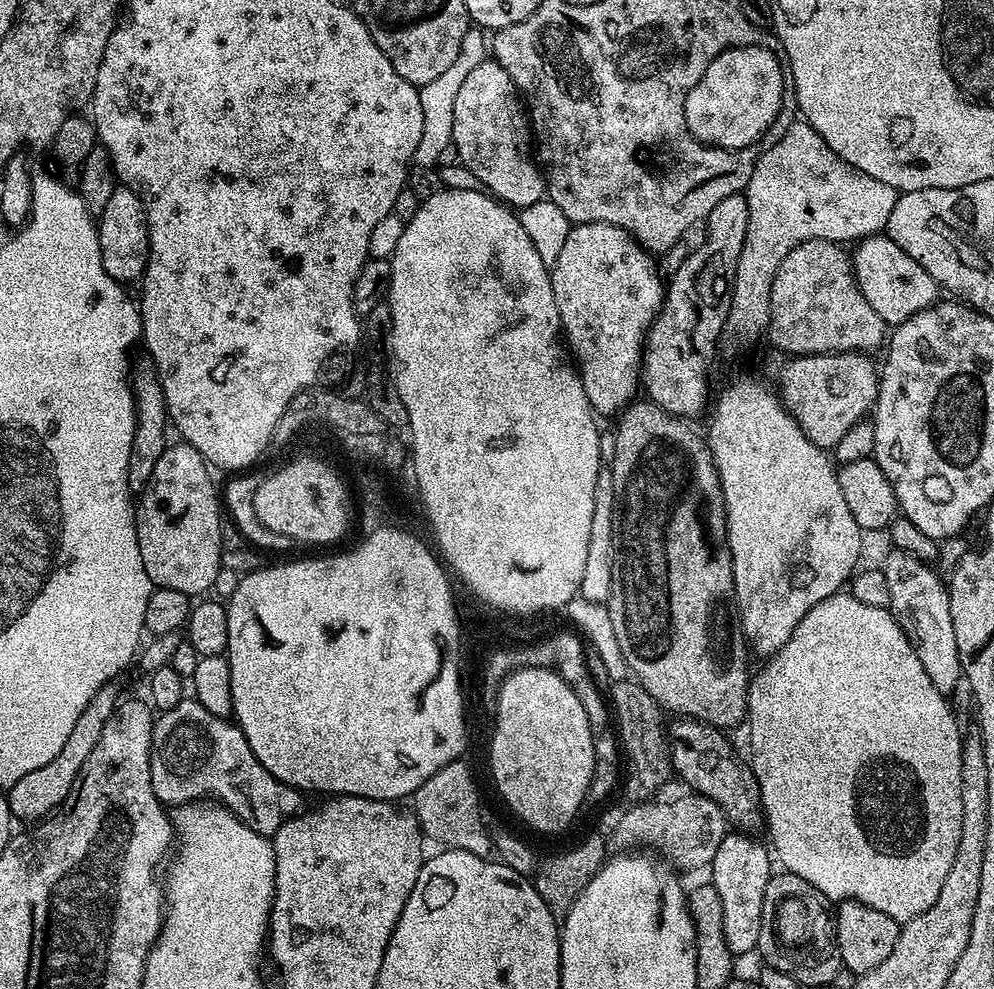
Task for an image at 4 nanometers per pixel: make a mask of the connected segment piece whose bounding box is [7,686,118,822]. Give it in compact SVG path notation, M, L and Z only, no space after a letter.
M112 686L99 688L94 698L86 702L86 710L78 714L78 722L74 722L74 730L70 730L70 738L66 738L66 746L62 746L62 750L58 750L58 754L54 754L54 758L50 758L46 766L38 766L38 770L30 770L30 774L18 778L18 782L14 782L14 786L7 789L8 805L17 821L39 822L55 813L61 802L70 794L80 773L82 762L86 762L86 758L90 758L90 750L98 746L98 738L102 738L102 726L106 726L106 722L114 714L117 703L118 695L116 696Z

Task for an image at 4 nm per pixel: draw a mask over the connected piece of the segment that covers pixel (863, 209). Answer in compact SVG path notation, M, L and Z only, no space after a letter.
M797 120L772 143L774 144L770 148L760 156L757 155L753 161L750 180L744 191L750 219L743 244L752 244L752 248L768 248L768 264L780 266L786 254L804 241L826 240L846 244L848 240L856 242L867 236L877 235L887 227L899 196L896 188L870 174L863 174L838 157L807 121Z

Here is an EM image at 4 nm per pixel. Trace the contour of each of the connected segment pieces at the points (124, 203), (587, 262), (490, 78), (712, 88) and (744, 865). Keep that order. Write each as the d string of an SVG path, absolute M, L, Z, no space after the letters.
M117 186L114 194L110 194L105 208L98 214L96 233L106 274L110 274L110 278L125 286L143 281L148 265L148 223L139 194L129 188Z
M578 224L566 234L566 242L557 260L550 265L550 275L562 336L574 360L576 355L575 363L579 368L580 380L584 383L586 398L597 417L615 417L637 399L642 388L640 365L644 354L644 337L660 313L666 291L665 281L657 271L657 261L638 240L618 226Z
M485 58L480 65L475 66L470 74L466 77L466 82L463 82L459 87L458 98L454 101L454 122L453 122L453 138L452 142L458 146L458 152L461 154L462 165L474 172L478 181L484 184L485 189L495 199L499 200L505 206L511 206L513 209L521 210L524 207L533 206L539 200L545 199L546 196L546 176L538 167L537 161L534 159L534 133L530 127L530 117L526 111L525 105L522 103L521 97L516 90L516 84L510 78L510 74L506 74L506 70L502 70L502 66L497 64L491 58Z
M748 45L728 48L714 58L684 103L687 128L697 141L740 152L771 129L780 112L786 75L781 59L776 56L773 49L763 45Z
M739 830L729 831L710 865L710 883L718 890L718 898L722 898L722 934L726 934L726 946L736 958L757 951L758 934L762 934L762 898L766 898L766 882L774 874L773 857L756 838Z

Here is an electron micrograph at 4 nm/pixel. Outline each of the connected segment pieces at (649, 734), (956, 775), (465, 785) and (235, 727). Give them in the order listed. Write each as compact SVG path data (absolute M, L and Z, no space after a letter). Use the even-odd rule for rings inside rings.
M635 679L615 681L611 685L610 708L614 713L614 724L620 727L620 744L628 755L628 777L623 777L622 788L629 801L644 802L651 792L656 792L668 776L673 775L670 741L666 731L666 720L656 700ZM661 716L661 717L660 717Z
M841 590L811 608L790 634L790 642L786 642L786 646L782 646L782 650L774 656L767 657L765 664L768 665L757 676L755 673L748 685L746 725L748 740L752 743L750 767L760 787L760 806L766 829L772 835L771 847L775 859L784 863L781 864L783 871L806 878L810 886L822 890L822 894L833 902L857 900L901 922L930 910L942 890L942 882L946 882L946 874L950 874L950 866L958 850L962 830L960 771L964 741L962 727L948 705L949 697L937 690L934 682L930 682L930 674L922 670L922 662L918 662L918 654L914 654L906 634L900 629L900 623L889 609L866 606L858 602L858 598Z
M458 759L454 761L453 763L448 763L446 766L442 767L441 770L438 770L437 774L431 775L430 778L426 780L418 788L416 792L412 795L412 802L414 802L414 809L413 813L417 819L417 823L420 825L421 833L428 839L428 837L432 838L434 841L440 843L440 846L446 847L446 848L458 848L458 849L466 849L467 852L474 853L474 855L482 858L489 857L492 852L492 838L491 835L487 834L486 828L480 818L480 796L478 794L478 788L476 786L476 782L474 780L474 776L469 768L469 766L465 763L463 759Z
M186 698L178 702L174 710L166 710L155 717L152 749L148 757L154 794L165 806L179 806L211 798L229 808L238 819L246 822L246 826L250 826L250 830L269 838L275 836L291 816L301 811L301 789L292 788L274 778L274 774L270 774L270 770L266 770L266 766L254 758L254 750L250 750L250 742L246 742L240 725L231 719L210 714L210 710L206 710L206 706L202 706L195 698Z

